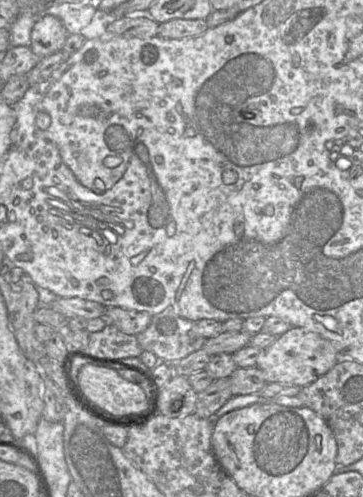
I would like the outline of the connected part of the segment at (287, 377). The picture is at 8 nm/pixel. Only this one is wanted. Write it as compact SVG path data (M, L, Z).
M291 326L271 345L261 350L256 367L264 372L267 383L278 382L304 387L327 373L337 362L338 352L331 341L315 332Z

